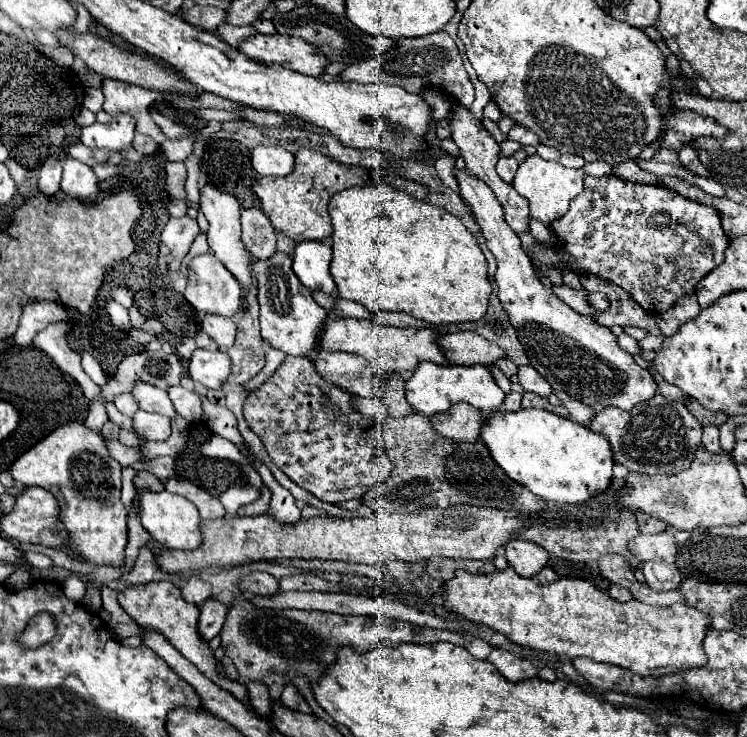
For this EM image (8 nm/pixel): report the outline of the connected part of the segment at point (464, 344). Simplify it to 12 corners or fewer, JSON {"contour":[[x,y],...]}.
{"contour":[[476,332],[438,340],[458,366],[490,366],[508,358],[498,344]]}

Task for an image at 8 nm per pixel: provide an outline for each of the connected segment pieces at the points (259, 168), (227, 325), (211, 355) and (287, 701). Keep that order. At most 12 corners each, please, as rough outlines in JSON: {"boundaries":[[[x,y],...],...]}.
{"boundaries":[[[256,146],[260,176],[288,176],[294,154],[282,146]],[[206,314],[202,330],[222,348],[236,338],[232,318]],[[196,350],[190,376],[220,388],[230,374],[224,352]],[[294,684],[284,686],[280,702],[292,710],[312,712]]]}

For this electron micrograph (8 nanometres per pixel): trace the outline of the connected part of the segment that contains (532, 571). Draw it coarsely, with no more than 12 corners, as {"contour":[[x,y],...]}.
{"contour":[[520,538],[506,542],[508,564],[524,578],[548,562],[544,548]]}

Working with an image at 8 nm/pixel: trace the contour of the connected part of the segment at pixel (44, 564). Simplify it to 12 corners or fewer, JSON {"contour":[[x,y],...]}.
{"contour":[[26,552],[26,560],[32,566],[46,570],[52,568],[52,562],[44,554]]}

